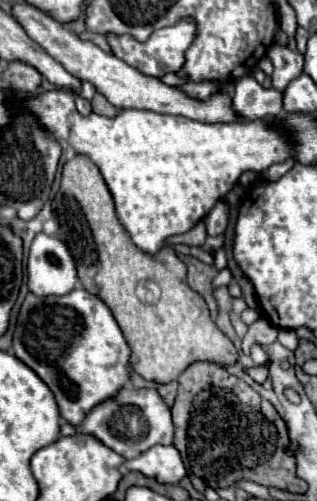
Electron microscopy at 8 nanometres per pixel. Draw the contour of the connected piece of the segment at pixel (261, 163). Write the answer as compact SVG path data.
M68 90L36 94L30 102L26 102L26 106L38 118L38 122L42 122L42 126L54 134L54 138L70 142L78 154L86 154L100 168L100 174L114 196L120 224L126 228L132 242L148 254L156 254L168 236L188 232L196 222L200 222L214 208L220 196L234 186L242 172L264 172L272 164L294 156L290 140L264 120L206 124L182 116L164 116L150 110L120 110L112 118L94 112L82 116L74 106L74 94Z

